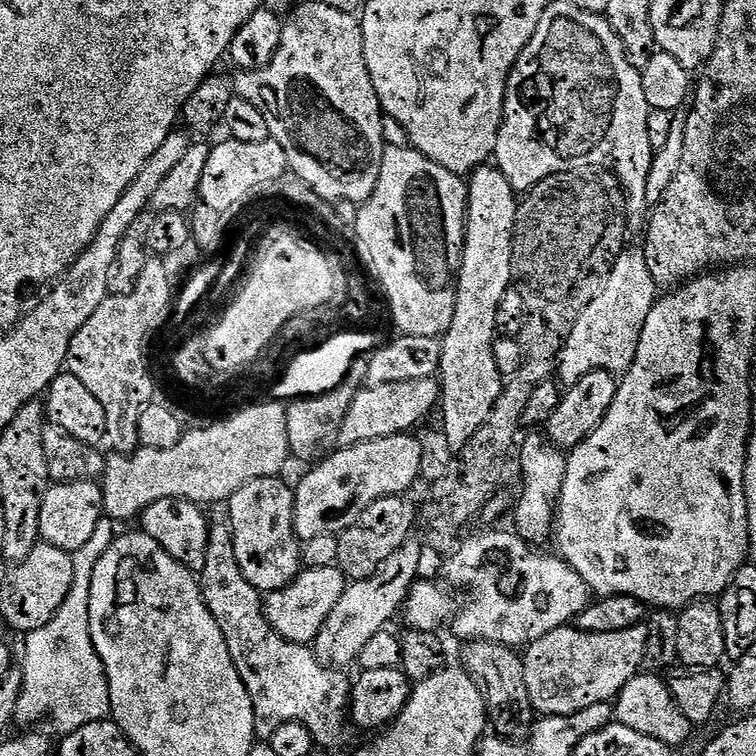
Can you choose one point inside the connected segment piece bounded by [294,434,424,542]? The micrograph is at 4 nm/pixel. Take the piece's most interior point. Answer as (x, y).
(327, 497)

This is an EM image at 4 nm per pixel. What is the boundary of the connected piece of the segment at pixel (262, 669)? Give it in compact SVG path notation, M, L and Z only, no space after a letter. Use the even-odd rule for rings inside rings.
M220 518L220 520L213 519L208 530L208 545L206 546L206 566L198 574L198 583L200 586L200 593L204 596L206 606L210 610L210 614L214 614L214 622L218 622L218 630L222 630L222 638L226 638L226 646L230 650L230 658L234 658L234 666L238 670L238 674L242 678L242 682L246 686L246 690L250 694L250 702L254 706L254 718L256 719L256 735L261 741L271 741L274 730L278 730L278 726L282 726L286 722L298 722L302 726L306 726L306 730L310 730L313 741L317 745L320 744L324 748L336 748L348 736L349 725L346 721L350 716L350 697L352 695L352 684L350 683L350 676L348 680L348 672L333 668L327 664L323 664L315 651L309 645L295 644L286 638L282 638L282 634L278 634L278 630L274 630L274 626L270 626L270 622L264 616L264 602L261 592L254 586L250 586L250 582L246 582L246 574L242 574L242 570L238 566L238 558L234 558L234 542L232 541L232 525L228 523L227 519Z

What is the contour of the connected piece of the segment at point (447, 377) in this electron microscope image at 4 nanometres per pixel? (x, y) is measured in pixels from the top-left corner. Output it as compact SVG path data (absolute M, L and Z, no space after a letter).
M461 259L455 273L456 301L454 318L441 344L441 362L438 371L440 385L439 411L444 411L444 440L458 450L474 438L474 430L486 422L494 402L504 389L505 377L499 372L494 358L494 344L498 337L495 314L502 296L513 287L512 261Z

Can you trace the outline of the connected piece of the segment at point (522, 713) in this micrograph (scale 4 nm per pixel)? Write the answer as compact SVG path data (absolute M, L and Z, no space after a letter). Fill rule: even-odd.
M489 640L467 641L461 648L460 662L483 691L491 731L505 738L515 737L515 732L527 733L534 723L534 709L526 690L521 653L515 648L507 648L505 644L495 644Z

